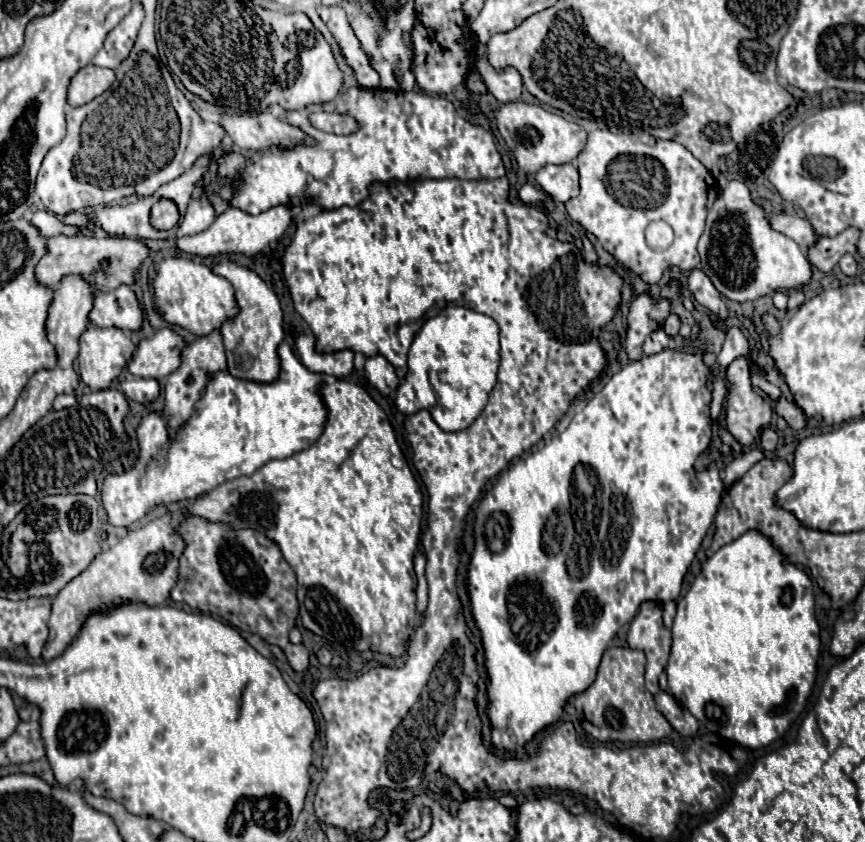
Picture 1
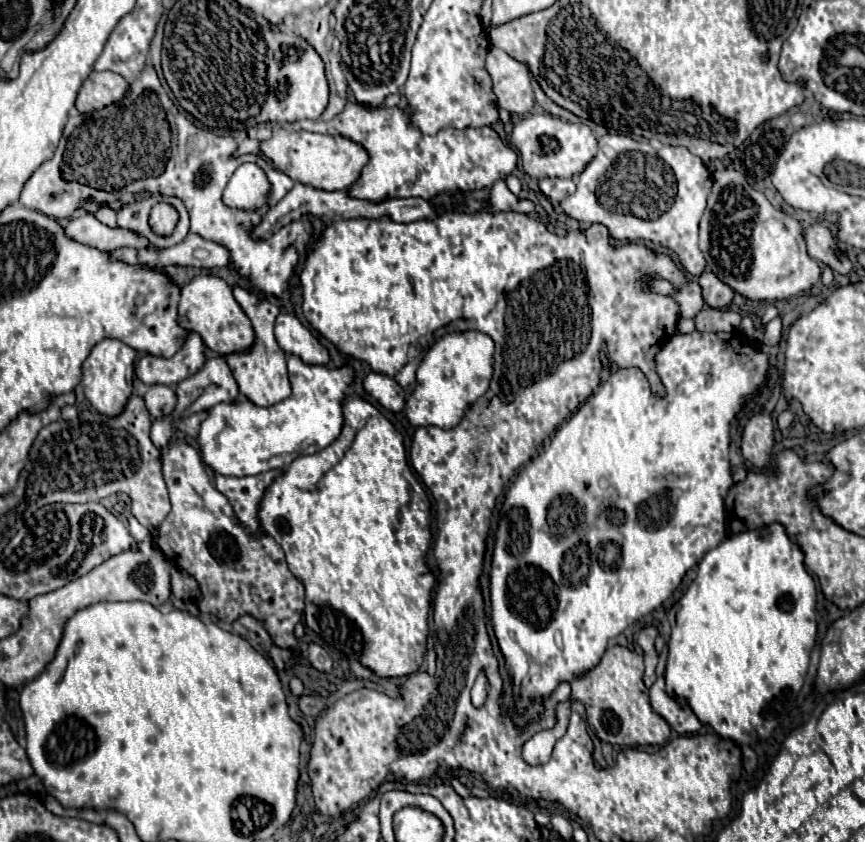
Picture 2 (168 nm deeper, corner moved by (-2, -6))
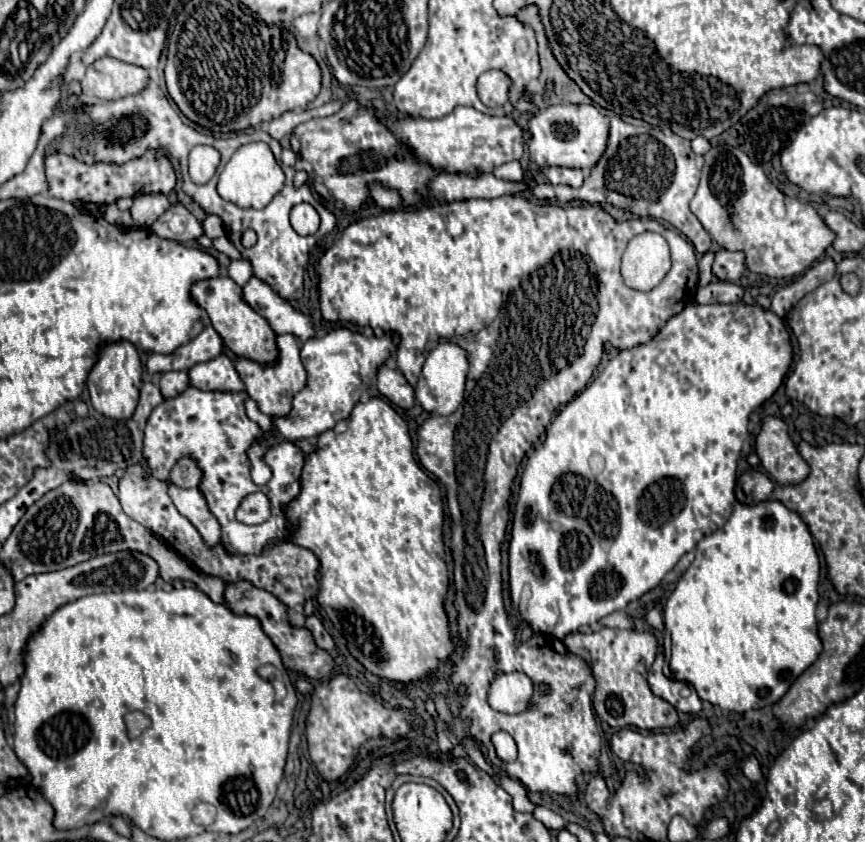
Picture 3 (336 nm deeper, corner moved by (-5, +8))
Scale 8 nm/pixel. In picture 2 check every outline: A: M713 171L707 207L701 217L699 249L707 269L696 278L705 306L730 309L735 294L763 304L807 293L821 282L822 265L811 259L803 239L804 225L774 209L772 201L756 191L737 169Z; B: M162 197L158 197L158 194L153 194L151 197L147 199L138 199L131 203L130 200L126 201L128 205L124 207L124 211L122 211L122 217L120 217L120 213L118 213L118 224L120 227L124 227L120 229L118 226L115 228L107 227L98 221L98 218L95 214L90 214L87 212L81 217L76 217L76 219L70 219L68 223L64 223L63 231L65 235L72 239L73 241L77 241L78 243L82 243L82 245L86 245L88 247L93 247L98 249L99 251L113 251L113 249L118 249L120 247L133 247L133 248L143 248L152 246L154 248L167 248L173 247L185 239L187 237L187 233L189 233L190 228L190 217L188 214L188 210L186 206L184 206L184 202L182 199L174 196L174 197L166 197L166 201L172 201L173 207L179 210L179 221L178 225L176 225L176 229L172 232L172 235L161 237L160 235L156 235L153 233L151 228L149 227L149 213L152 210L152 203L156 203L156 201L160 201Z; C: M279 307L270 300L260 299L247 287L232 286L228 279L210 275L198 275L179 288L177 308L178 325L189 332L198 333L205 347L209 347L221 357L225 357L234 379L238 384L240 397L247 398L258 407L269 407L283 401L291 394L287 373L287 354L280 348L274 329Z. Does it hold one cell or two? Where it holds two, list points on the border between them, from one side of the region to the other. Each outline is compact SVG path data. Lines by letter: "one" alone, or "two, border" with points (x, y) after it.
A: two, border (707, 269), (711, 270), (735, 293)
B: two, border (124, 230), (129, 229), (139, 234), (149, 245)
C: two, border (233, 286), (232, 294), (249, 320), (254, 337), (246, 350), (233, 351), (225, 357)

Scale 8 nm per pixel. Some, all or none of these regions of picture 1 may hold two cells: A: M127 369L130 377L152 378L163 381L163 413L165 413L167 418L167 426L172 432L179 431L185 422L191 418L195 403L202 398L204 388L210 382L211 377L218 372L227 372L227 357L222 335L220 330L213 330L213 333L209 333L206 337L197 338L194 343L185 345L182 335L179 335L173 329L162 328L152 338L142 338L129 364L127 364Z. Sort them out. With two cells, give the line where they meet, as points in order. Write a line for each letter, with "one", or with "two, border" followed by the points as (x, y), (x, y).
A: two, border (186, 345), (180, 354), (179, 365), (163, 381)

